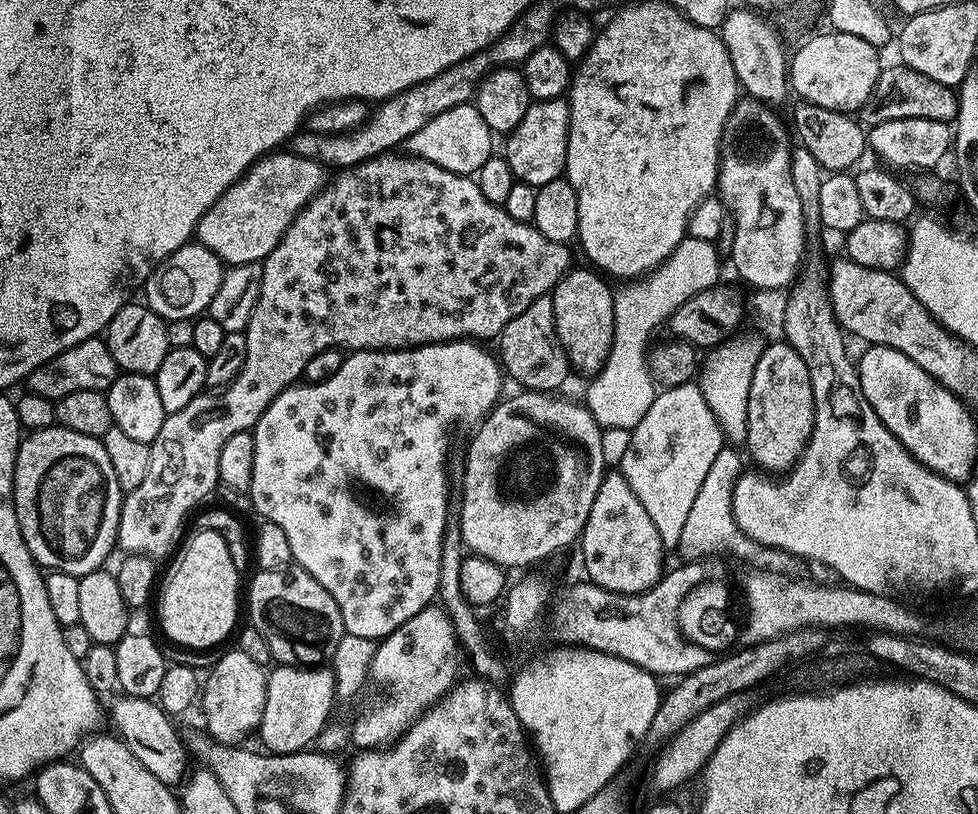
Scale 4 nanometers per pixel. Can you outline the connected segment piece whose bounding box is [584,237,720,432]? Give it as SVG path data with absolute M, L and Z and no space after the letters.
M687 237L668 259L651 273L646 285L646 281L640 280L613 295L615 326L611 350L608 352L607 362L593 377L594 382L589 386L584 398L589 415L598 426L600 424L604 428L628 432L638 425L648 412L658 393L647 362L646 348L650 332L658 325L661 327L682 302L688 301L702 290L715 287L715 279L720 274L720 260L715 248L711 241Z

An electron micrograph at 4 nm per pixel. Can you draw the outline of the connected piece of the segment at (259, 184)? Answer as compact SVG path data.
M276 150L261 156L206 212L196 227L195 239L210 249L225 265L263 262L274 250L274 246L278 246L300 211L325 187L324 171L325 165L317 159L297 156L292 150Z

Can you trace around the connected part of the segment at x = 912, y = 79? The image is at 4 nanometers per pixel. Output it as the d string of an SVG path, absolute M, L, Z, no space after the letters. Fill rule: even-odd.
M896 62L893 68L885 67L881 71L870 98L859 110L858 120L864 126L894 122L902 118L926 118L948 124L955 121L957 114L958 96L949 85L934 82L934 78L926 78L926 74L918 74L918 70L909 68L903 62Z

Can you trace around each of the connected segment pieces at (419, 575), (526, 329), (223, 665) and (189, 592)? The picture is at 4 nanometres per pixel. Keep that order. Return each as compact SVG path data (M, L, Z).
M461 338L458 340L422 344L413 348L401 348L399 350L356 350L342 362L338 374L326 378L320 384L300 382L291 388L287 388L282 394L278 394L278 398L274 398L274 402L270 402L270 406L262 414L260 421L256 423L256 427L252 432L252 437L254 438L254 474L252 475L252 487L250 489L252 504L261 512L261 517L263 517L264 520L274 522L274 526L278 526L282 530L282 534L286 534L286 539L290 541L293 561L295 561L299 567L306 569L306 571L327 590L330 594L330 598L334 598L334 602L338 602L338 610L342 614L345 633L358 635L359 638L366 638L379 642L383 640L384 637L389 636L394 630L398 630L398 626L402 626L402 622L414 618L414 614L418 614L423 608L429 607L429 605L437 599L440 591L442 548L444 546L446 529L450 524L450 521L448 521L448 472L444 469L444 455L448 452L448 435L451 434L452 427L454 427L459 420L464 424L472 424L471 426L479 425L480 421L496 407L498 401L501 399L500 376L502 377L502 368L498 363L497 357L493 355L493 353L491 356L484 347L485 345L483 343L473 342L468 338Z
M551 295L530 302L530 306L526 306L526 310L518 314L518 318L514 318L500 331L498 343L498 360L503 371L507 375L509 372L520 383L521 389L552 394L557 391L555 388L563 386L564 379L570 373L568 354L556 333Z
M239 650L228 652L212 668L202 684L202 708L207 735L219 744L243 745L248 735L259 729L260 719L266 710L268 672L265 665L246 658Z
M200 528L199 530L195 530L196 532L192 532L183 537L182 543L177 547L174 555L167 561L168 564L168 573L163 573L162 583L158 588L158 600L160 596L160 628L165 632L166 635L169 636L170 639L173 640L176 644L181 644L184 648L212 648L215 644L220 644L224 639L227 638L228 635L233 632L237 627L236 624L236 599L241 599L242 596L242 584L240 588L240 580L242 580L241 573L236 571L236 567L234 566L234 561L230 559L230 549L227 548L226 542L222 542L222 534L218 534L214 530L210 530L209 528Z

